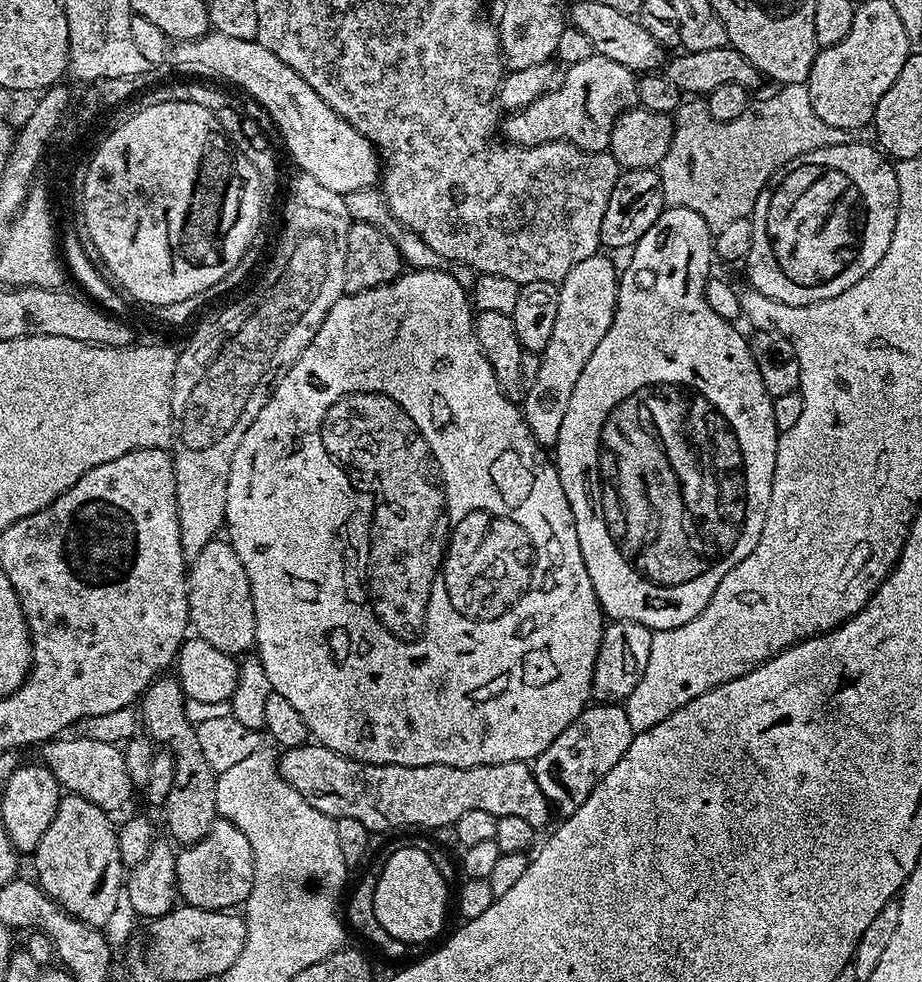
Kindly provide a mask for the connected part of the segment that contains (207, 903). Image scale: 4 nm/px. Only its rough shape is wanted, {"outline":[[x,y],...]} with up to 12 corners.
{"outline":[[217,818],[176,852],[176,891],[190,906],[243,905],[250,842]]}

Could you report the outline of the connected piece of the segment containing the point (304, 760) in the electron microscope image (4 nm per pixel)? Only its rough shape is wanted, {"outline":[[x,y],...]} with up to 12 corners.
{"outline":[[315,742],[279,753],[322,814],[369,833],[466,810],[537,830],[532,764],[363,764]]}

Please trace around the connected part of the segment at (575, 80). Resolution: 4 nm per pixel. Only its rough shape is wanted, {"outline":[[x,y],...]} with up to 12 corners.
{"outline":[[605,56],[507,113],[509,145],[609,151],[637,73]]}

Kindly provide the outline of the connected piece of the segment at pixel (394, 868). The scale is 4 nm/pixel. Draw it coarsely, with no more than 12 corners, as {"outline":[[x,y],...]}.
{"outline":[[396,848],[373,908],[409,946],[434,939],[450,884],[431,851]]}

